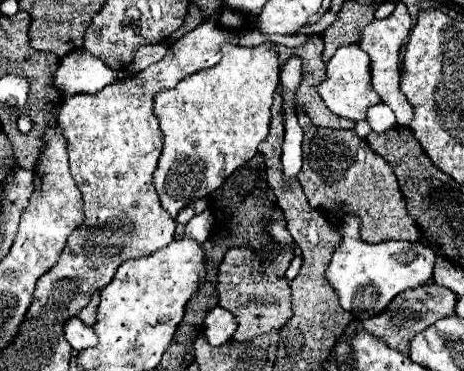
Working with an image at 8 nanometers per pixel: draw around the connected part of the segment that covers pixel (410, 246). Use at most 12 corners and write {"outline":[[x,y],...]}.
{"outline":[[345,216],[327,282],[357,320],[427,284],[423,242],[368,244]]}

